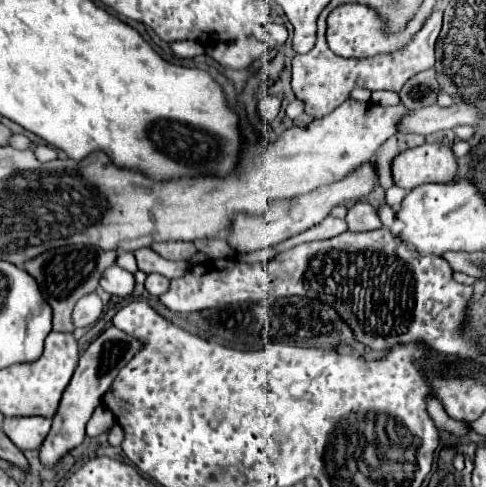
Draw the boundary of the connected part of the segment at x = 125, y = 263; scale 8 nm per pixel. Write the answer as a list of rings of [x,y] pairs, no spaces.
[[[120,253],[118,259],[116,259],[116,263],[118,263],[120,267],[124,267],[126,271],[130,271],[130,273],[136,273],[136,271],[138,271],[138,267],[136,267],[136,259],[134,259],[132,253]]]

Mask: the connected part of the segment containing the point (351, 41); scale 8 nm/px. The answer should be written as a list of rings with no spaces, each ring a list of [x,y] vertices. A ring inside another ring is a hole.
[[[346,3],[346,5],[336,7],[328,15],[326,41],[328,41],[328,47],[336,55],[340,55],[340,57],[356,57],[356,59],[362,59],[362,57],[374,57],[374,55],[380,55],[380,53],[394,53],[398,49],[404,49],[410,43],[410,39],[422,29],[424,21],[426,21],[426,17],[424,19],[414,19],[414,21],[410,21],[408,29],[402,35],[390,35],[390,37],[386,37],[382,33],[384,21],[378,19],[374,15],[374,11],[370,11],[370,7],[358,5],[358,3]]]

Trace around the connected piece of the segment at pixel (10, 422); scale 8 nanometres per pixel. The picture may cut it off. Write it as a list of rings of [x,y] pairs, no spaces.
[[[6,417],[2,429],[18,449],[28,451],[40,449],[50,431],[50,423],[46,417]]]

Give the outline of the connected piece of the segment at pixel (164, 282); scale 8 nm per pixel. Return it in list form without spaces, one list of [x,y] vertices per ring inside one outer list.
[[[150,273],[148,279],[146,279],[146,291],[150,295],[156,295],[160,297],[162,293],[166,293],[170,287],[170,281],[164,277],[164,275],[158,275],[158,273]]]

